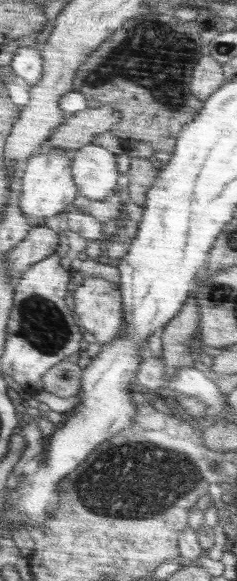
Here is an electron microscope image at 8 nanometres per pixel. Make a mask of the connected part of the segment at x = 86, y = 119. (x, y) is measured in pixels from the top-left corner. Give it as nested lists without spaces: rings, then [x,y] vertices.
[[[110,105],[86,108],[72,117],[65,119],[64,123],[50,136],[48,144],[52,149],[62,149],[74,153],[84,146],[88,146],[96,135],[112,130],[122,116],[118,110]]]

